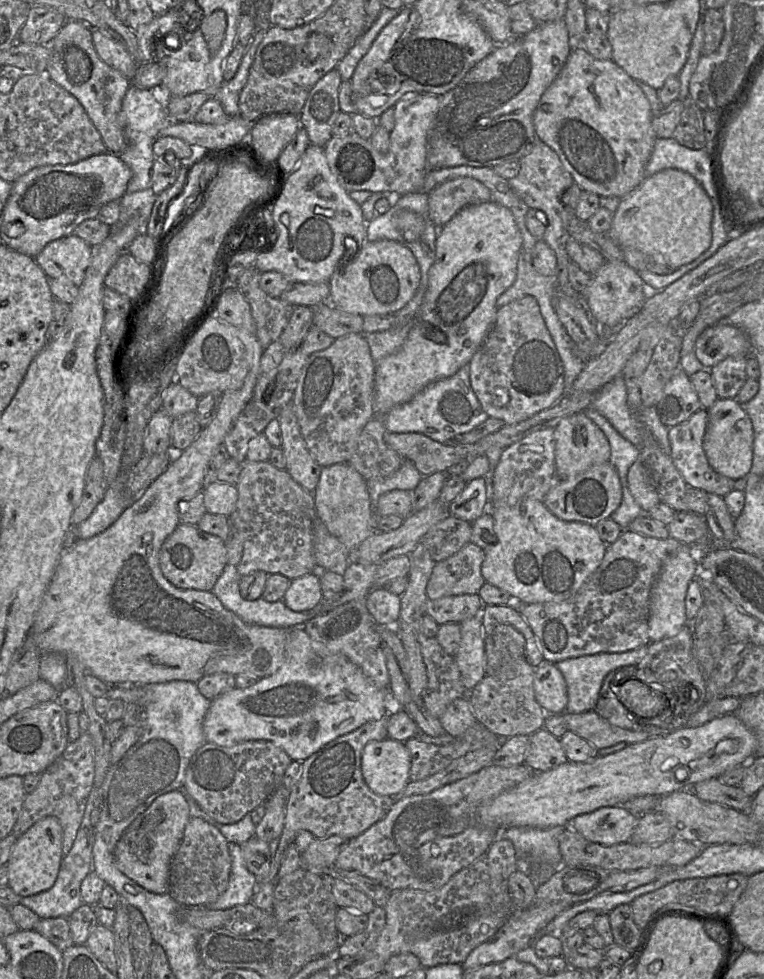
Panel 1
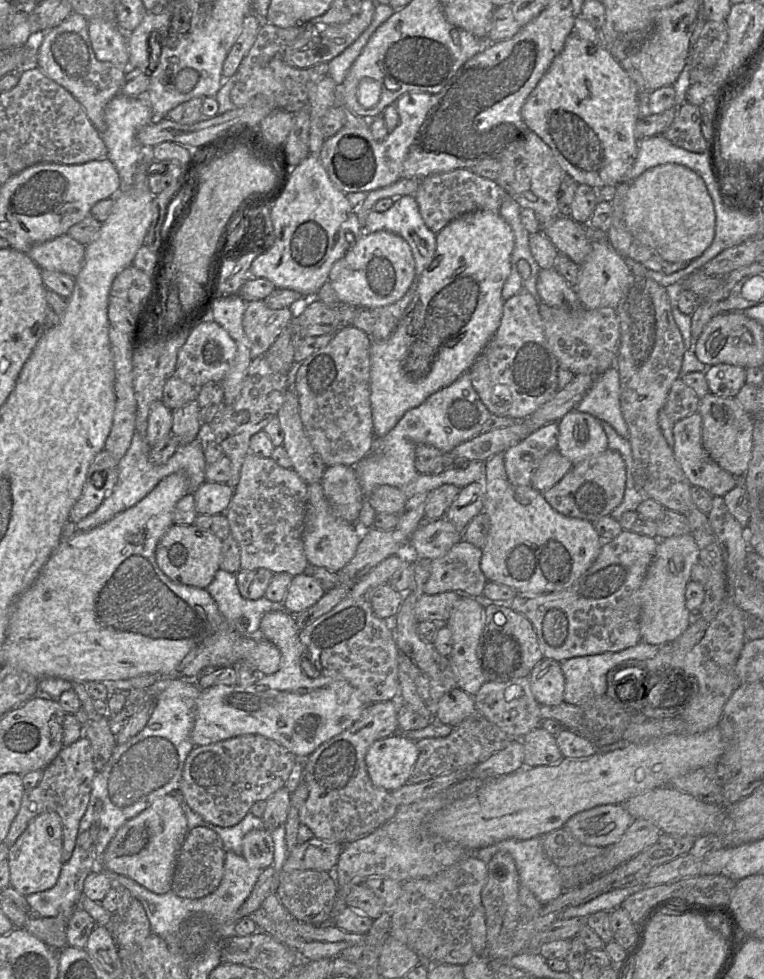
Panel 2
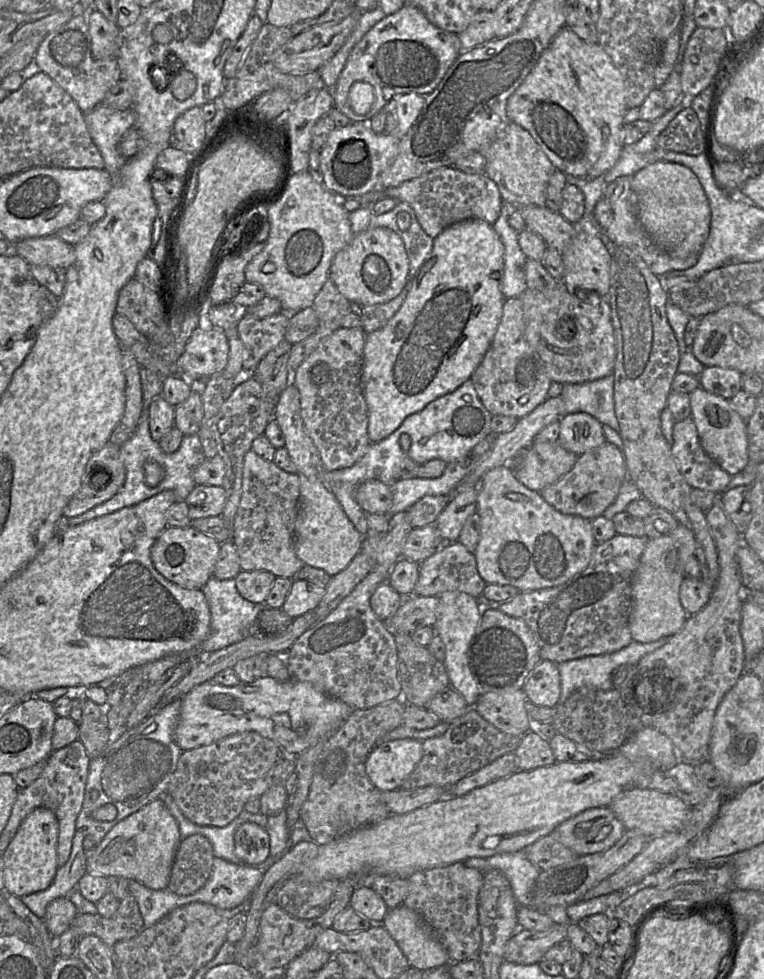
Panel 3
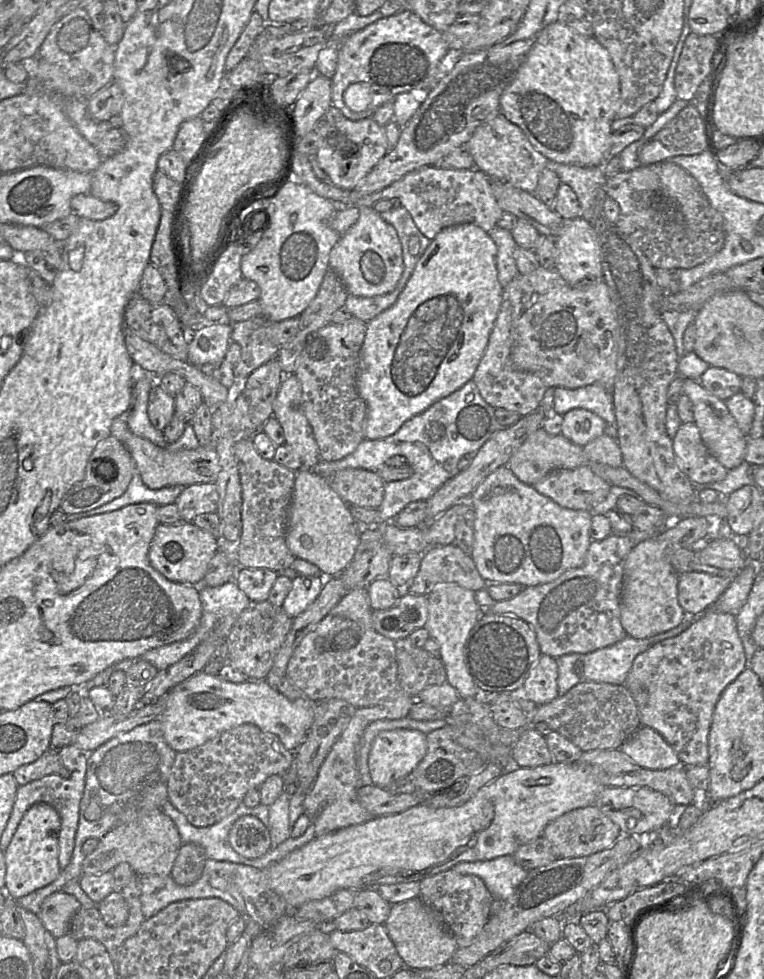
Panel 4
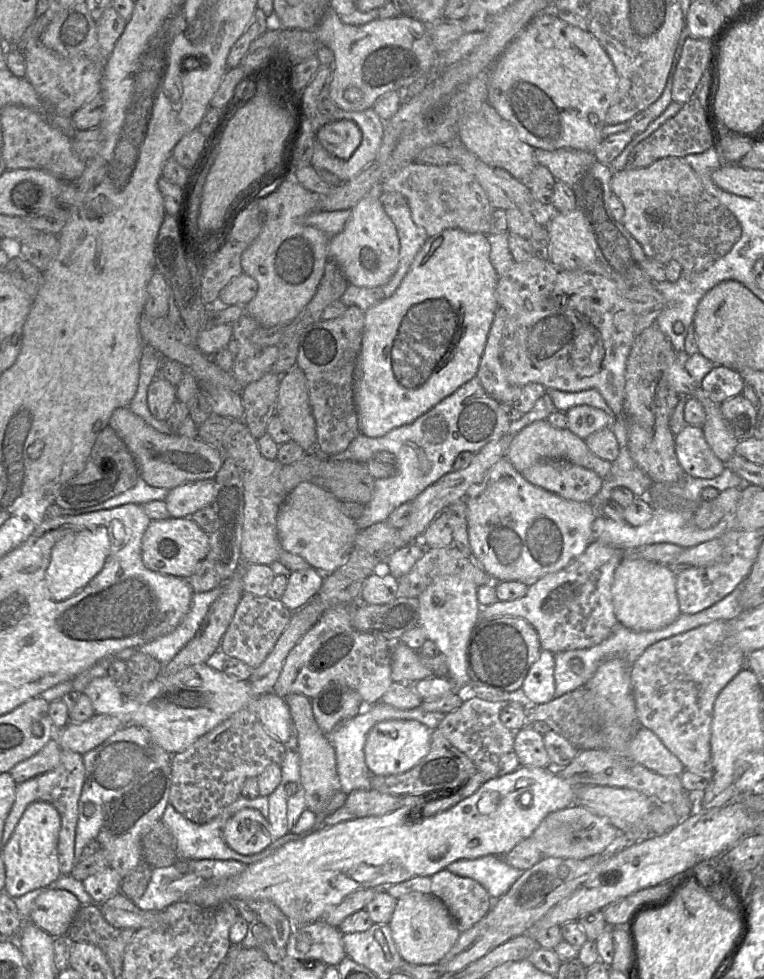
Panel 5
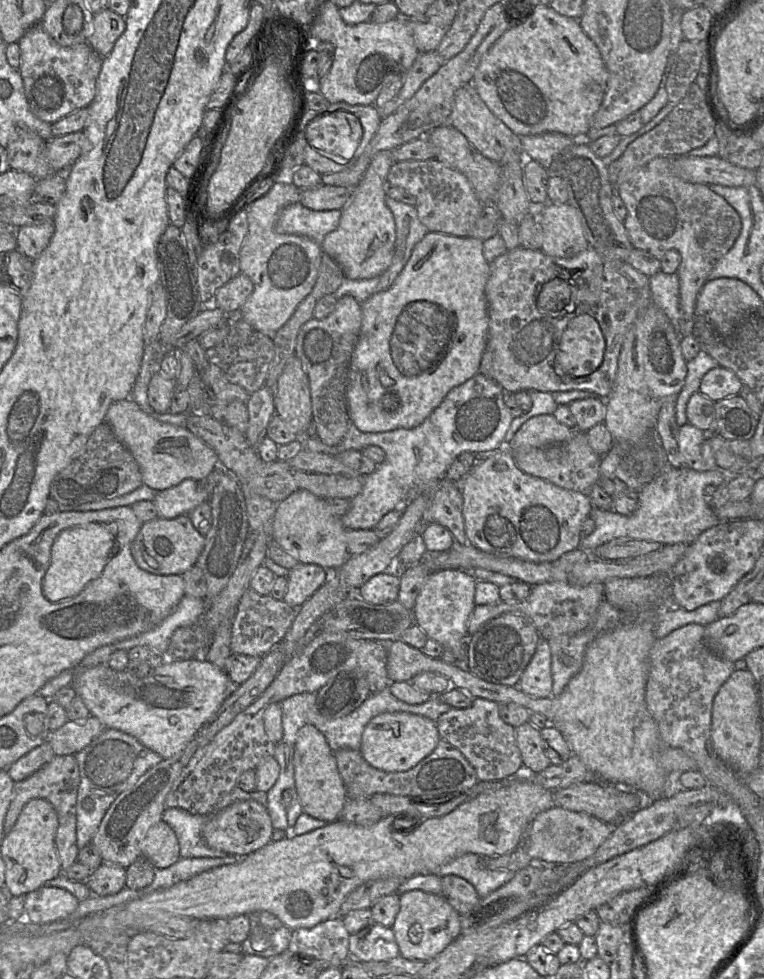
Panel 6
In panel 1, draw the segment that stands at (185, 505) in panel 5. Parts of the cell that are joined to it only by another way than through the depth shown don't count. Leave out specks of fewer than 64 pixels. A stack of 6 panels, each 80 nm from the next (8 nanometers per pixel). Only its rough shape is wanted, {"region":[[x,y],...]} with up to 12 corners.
{"region":[[209,479],[202,493],[208,513],[229,517],[236,485]]}

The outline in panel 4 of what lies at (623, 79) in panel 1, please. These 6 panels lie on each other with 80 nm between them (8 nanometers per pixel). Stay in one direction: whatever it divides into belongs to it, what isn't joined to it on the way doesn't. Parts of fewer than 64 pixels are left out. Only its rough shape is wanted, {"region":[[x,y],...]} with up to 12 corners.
{"region":[[562,22],[541,31],[500,113],[550,162],[603,166],[620,79]]}

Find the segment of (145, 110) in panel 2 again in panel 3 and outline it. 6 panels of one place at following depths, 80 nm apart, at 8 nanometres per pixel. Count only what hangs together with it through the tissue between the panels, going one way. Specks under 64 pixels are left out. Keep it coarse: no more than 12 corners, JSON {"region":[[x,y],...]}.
{"region":[[98,104],[84,114],[105,168],[116,177],[126,160],[122,136],[136,122],[133,108]]}

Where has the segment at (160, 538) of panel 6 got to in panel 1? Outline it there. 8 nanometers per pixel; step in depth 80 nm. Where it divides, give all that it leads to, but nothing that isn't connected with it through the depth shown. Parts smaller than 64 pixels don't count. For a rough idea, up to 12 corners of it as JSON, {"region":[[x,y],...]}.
{"region":[[180,523],[159,563],[175,587],[211,591],[227,565],[219,537]]}

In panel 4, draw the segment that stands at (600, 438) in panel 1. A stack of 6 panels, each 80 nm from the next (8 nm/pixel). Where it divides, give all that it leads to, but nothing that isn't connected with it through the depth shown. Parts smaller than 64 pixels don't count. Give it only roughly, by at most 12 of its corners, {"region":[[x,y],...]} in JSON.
{"region":[[572,409],[561,434],[582,447],[605,434],[595,413]]}

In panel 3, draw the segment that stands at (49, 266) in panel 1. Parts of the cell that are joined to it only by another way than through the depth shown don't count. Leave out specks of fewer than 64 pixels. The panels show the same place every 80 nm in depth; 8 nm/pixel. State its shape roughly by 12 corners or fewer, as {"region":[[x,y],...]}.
{"region":[[57,235],[23,239],[16,253],[30,265],[69,268],[74,246]]}

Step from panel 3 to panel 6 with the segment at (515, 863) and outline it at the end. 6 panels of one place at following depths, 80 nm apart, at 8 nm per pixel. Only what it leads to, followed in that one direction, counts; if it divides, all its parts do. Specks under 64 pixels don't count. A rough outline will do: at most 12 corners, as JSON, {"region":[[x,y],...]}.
{"region":[[465,854],[444,866],[438,876],[465,879],[480,898],[515,875],[489,870],[484,857]]}

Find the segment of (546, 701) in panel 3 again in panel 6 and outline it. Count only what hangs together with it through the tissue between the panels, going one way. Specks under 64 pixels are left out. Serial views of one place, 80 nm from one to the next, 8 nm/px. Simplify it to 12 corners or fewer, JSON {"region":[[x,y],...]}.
{"region":[[539,639],[517,687],[552,696],[551,648]]}

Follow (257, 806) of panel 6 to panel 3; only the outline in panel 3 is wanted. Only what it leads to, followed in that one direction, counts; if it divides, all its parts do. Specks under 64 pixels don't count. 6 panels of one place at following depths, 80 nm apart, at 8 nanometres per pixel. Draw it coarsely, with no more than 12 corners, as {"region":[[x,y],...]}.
{"region":[[246,822],[236,830],[235,853],[256,867],[269,857],[265,827]]}

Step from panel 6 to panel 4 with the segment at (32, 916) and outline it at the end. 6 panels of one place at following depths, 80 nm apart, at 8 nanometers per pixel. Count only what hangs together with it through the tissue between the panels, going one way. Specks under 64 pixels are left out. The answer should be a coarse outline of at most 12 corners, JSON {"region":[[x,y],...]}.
{"region":[[59,891],[44,899],[38,917],[56,939],[68,933],[80,907]]}

